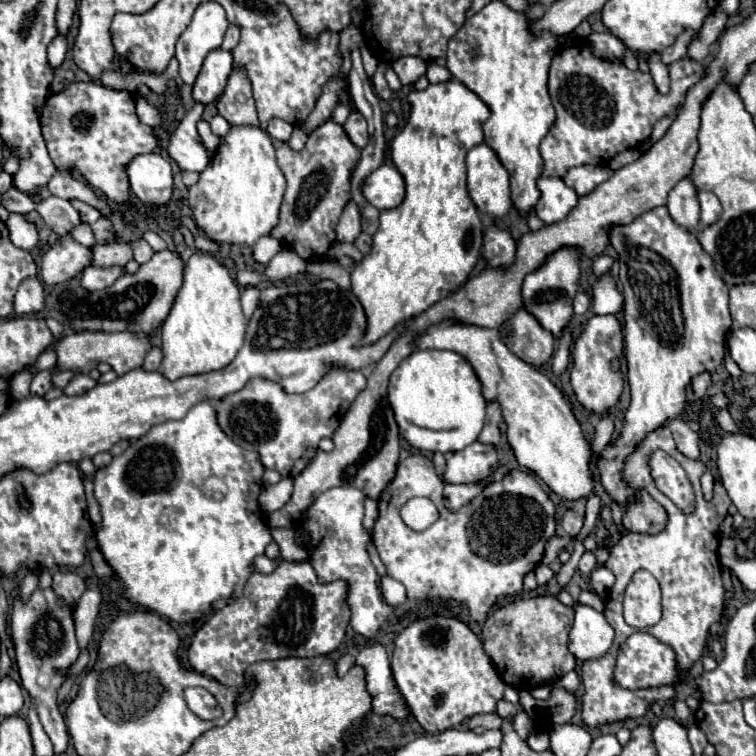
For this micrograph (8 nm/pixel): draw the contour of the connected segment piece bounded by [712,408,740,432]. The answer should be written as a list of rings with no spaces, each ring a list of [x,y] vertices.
[[[726,408],[720,409],[717,413],[712,414],[712,417],[725,432],[740,432]]]

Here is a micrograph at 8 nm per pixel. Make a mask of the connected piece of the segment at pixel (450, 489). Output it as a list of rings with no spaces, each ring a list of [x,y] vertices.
[[[491,476],[489,478],[483,478],[479,482],[469,482],[469,484],[449,484],[445,482],[445,506],[449,510],[457,510],[461,506],[465,506],[469,500],[473,500],[487,484],[489,484]]]

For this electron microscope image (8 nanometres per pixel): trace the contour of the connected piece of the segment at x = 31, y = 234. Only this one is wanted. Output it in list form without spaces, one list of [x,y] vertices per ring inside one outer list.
[[[9,214],[7,218],[7,228],[9,228],[9,234],[11,234],[11,242],[25,250],[25,252],[31,252],[37,242],[39,242],[39,232],[37,232],[37,226],[27,220],[23,214]]]

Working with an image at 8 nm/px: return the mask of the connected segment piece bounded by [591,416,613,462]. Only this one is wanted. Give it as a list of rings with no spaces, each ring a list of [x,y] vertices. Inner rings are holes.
[[[603,416],[601,422],[595,428],[595,440],[593,440],[593,458],[591,462],[597,462],[598,455],[609,442],[613,434],[613,420],[609,416]]]

